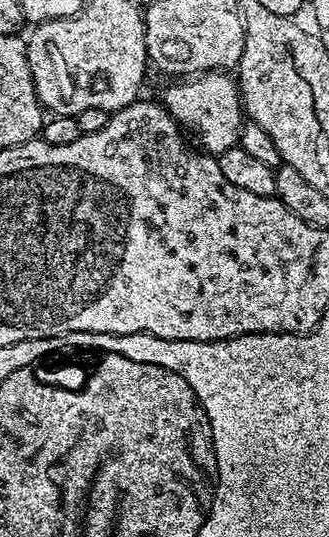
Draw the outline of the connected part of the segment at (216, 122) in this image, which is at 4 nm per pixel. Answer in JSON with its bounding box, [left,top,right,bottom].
[163,72,243,156]

